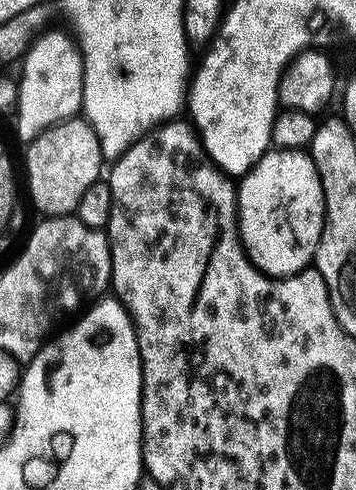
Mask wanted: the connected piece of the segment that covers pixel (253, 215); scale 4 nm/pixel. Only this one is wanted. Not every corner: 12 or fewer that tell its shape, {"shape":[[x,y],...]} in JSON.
{"shape":[[305,150],[240,179],[245,255],[271,278],[316,259],[325,197]]}

